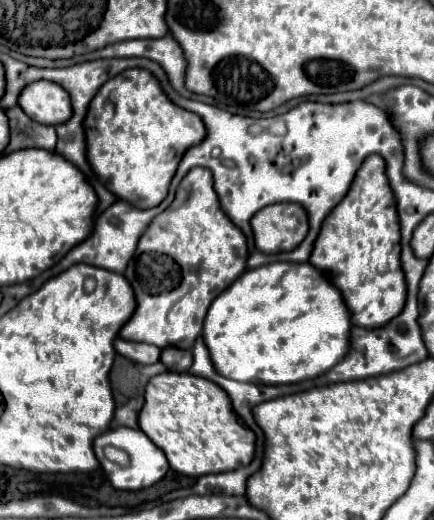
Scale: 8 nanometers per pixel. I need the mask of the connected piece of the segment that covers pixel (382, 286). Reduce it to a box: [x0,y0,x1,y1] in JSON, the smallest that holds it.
[310,155,406,327]

